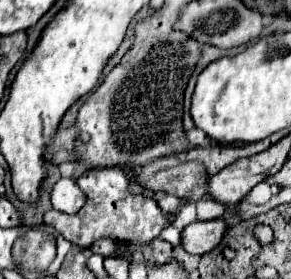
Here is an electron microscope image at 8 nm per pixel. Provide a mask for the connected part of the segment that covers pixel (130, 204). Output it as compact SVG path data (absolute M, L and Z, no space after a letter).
M104 167L104 169L90 169L82 177L78 177L80 189L86 193L86 205L74 213L58 213L58 211L48 211L44 217L44 223L52 225L64 239L70 243L76 243L78 247L86 249L94 241L102 237L112 237L112 239L122 239L130 243L150 243L154 241L160 231L168 225L166 215L158 207L158 203L148 197L148 195L132 195L126 187L126 175L118 167Z

